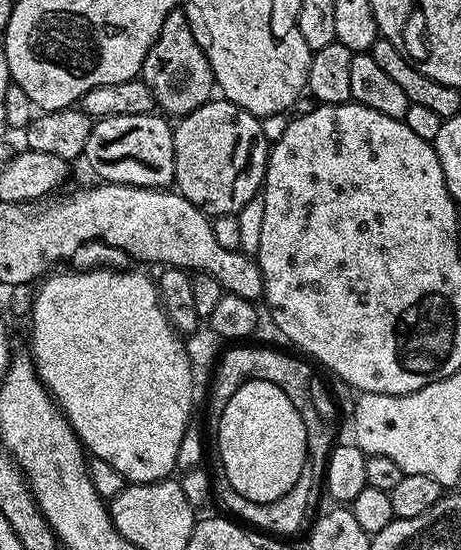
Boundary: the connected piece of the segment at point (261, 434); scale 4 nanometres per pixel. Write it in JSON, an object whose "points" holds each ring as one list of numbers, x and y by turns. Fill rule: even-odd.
{"points":[[248,381,231,395,215,430,217,453,221,456,224,480,243,499,271,503,297,485,305,468,307,431,295,403,275,383]]}

